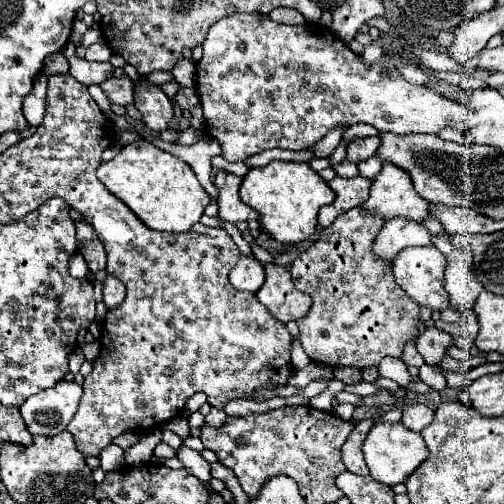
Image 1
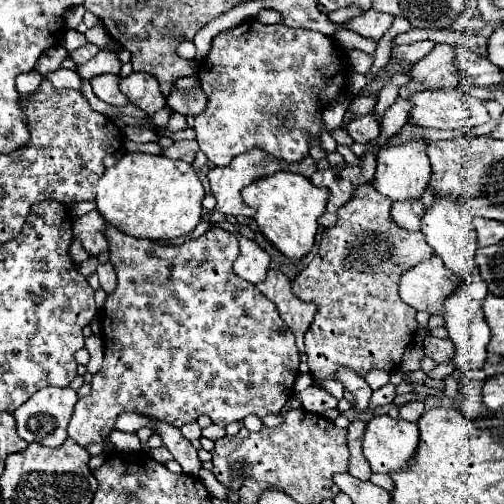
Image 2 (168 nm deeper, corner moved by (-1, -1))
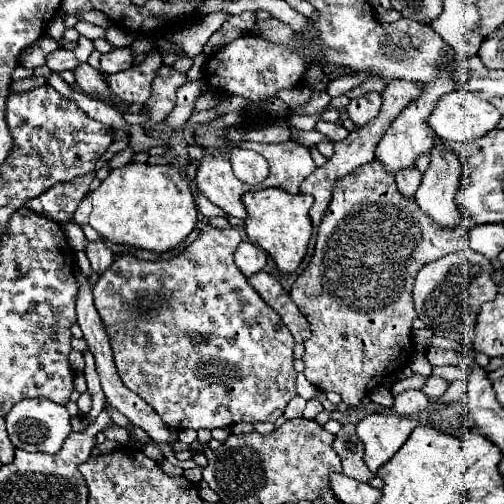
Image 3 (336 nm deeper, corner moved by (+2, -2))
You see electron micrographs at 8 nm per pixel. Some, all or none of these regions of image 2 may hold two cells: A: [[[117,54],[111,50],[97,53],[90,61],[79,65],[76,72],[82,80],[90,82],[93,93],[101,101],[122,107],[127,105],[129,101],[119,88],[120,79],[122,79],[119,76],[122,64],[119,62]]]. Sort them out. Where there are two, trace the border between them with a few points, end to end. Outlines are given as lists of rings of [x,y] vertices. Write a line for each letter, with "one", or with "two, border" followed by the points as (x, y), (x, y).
A: two, border (118, 75), (114, 73), (99, 74), (94, 76), (90, 82)

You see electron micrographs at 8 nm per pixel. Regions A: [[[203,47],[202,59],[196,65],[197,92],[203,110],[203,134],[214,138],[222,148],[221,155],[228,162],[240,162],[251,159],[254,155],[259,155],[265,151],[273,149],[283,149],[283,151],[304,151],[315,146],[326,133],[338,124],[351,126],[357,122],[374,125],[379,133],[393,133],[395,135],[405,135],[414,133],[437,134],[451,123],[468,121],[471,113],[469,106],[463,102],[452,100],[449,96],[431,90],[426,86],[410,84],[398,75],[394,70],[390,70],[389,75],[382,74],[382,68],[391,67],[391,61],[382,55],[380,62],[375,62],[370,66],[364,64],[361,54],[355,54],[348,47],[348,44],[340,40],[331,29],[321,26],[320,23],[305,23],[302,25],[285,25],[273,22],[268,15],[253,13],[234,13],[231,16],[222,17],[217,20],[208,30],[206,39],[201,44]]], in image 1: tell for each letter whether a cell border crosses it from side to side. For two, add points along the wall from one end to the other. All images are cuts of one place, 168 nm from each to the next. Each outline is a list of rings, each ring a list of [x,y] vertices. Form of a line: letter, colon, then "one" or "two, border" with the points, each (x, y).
A: one

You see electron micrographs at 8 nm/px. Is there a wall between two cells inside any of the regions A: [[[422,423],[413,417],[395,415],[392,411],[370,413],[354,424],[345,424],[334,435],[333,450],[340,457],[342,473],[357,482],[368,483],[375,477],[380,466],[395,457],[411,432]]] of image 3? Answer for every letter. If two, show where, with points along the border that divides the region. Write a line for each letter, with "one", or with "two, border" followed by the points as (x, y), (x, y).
A: two, border (355, 425), (357, 436), (364, 447), (363, 462), (374, 473)

